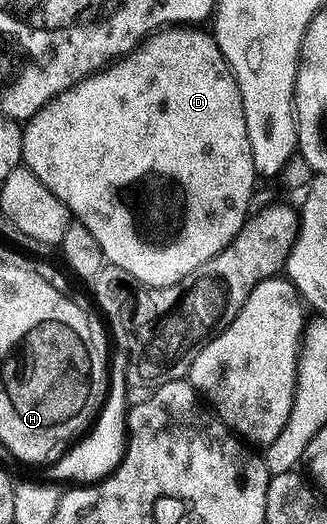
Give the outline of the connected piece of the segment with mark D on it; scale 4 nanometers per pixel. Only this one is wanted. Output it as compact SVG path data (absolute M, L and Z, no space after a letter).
M200 28L161 29L146 38L132 53L125 54L101 72L64 90L35 116L27 119L23 132L23 165L34 172L34 176L38 176L38 180L42 180L42 184L46 184L46 188L50 188L50 192L62 200L62 204L66 204L72 218L83 224L94 240L98 240L98 248L102 248L105 263L122 268L122 272L130 272L130 276L143 286L169 286L190 276L190 272L229 246L250 217L248 205L252 202L252 189L258 183L258 175L254 168L254 152L250 152L242 96L236 77L222 56L215 37L211 33L203 34Z

